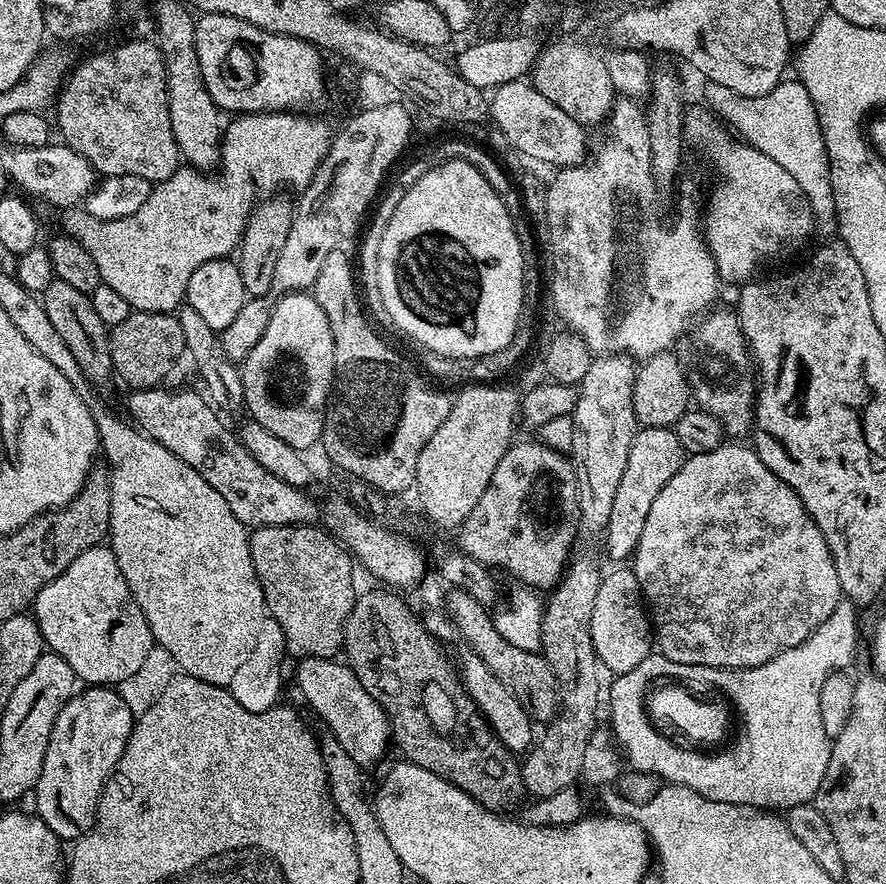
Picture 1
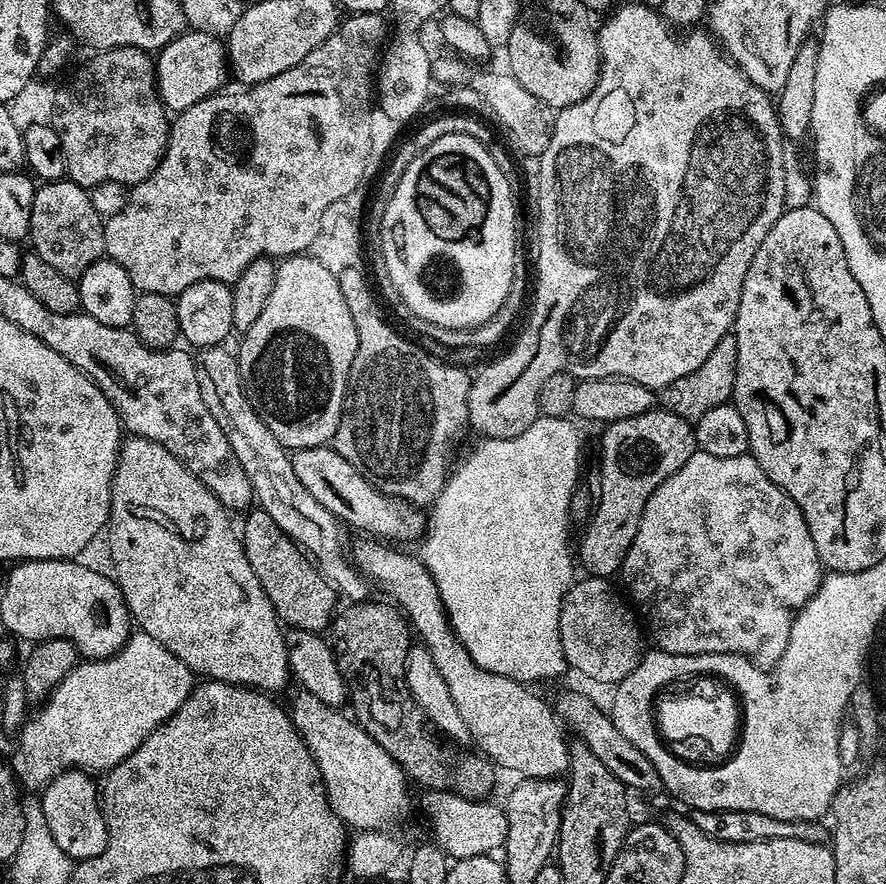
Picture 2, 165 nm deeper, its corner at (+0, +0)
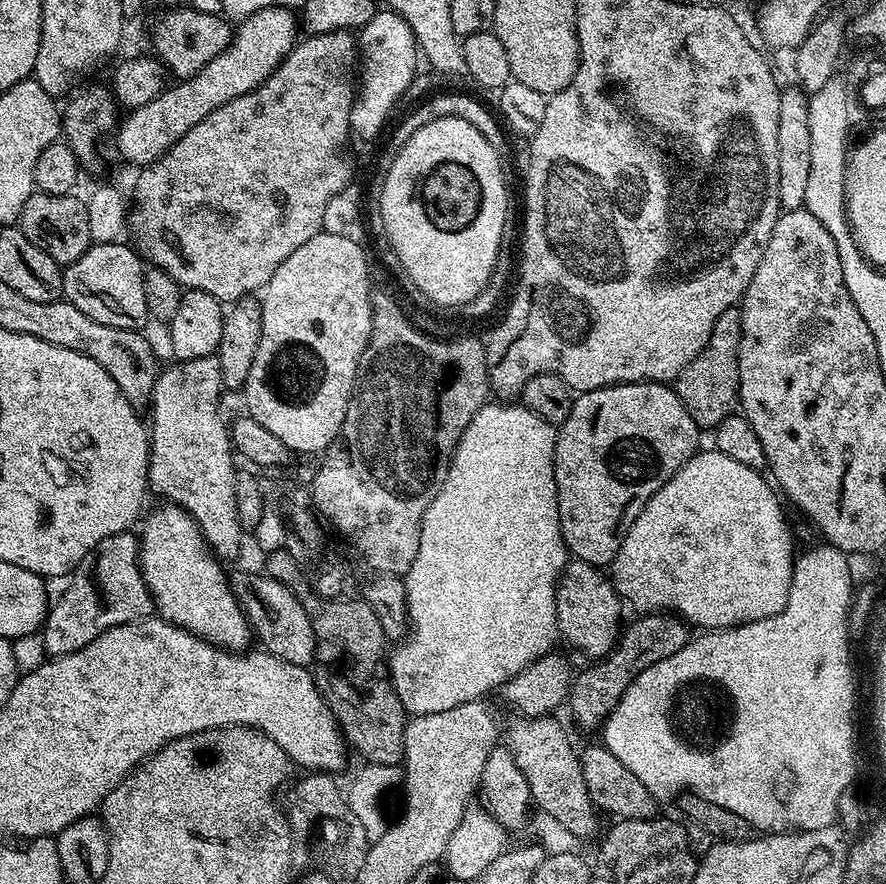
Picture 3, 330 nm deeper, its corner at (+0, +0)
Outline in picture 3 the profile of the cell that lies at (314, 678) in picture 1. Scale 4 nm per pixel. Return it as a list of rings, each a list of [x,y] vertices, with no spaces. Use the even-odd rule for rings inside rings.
[[[263,571],[231,573],[230,583],[240,609],[248,617],[253,633],[261,640],[263,651],[282,658],[294,666],[308,666],[316,655],[314,626],[310,626],[310,614],[298,602],[296,595],[282,582],[270,578]]]

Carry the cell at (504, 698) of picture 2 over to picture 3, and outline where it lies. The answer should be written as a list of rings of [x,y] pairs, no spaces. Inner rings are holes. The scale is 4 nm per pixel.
[[[552,714],[516,718],[508,728],[506,747],[514,756],[516,768],[526,774],[533,805],[537,809],[540,807],[558,827],[565,828],[570,835],[592,836],[596,832],[597,813],[586,782],[583,781],[580,757],[577,749],[572,749],[572,740],[567,730],[556,718]]]

